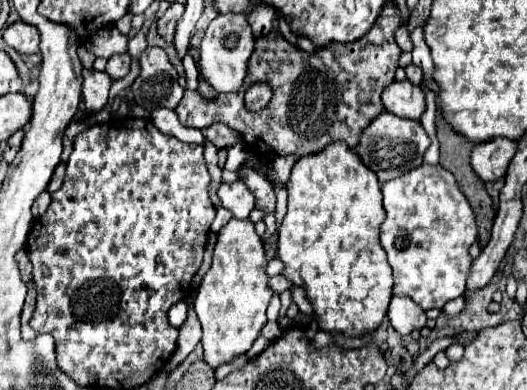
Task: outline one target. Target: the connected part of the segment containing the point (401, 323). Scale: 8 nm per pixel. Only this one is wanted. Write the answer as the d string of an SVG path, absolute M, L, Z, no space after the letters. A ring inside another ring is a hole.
M394 295L390 301L390 311L388 311L392 327L400 335L410 335L416 329L422 329L426 325L426 313L410 301L406 295Z

